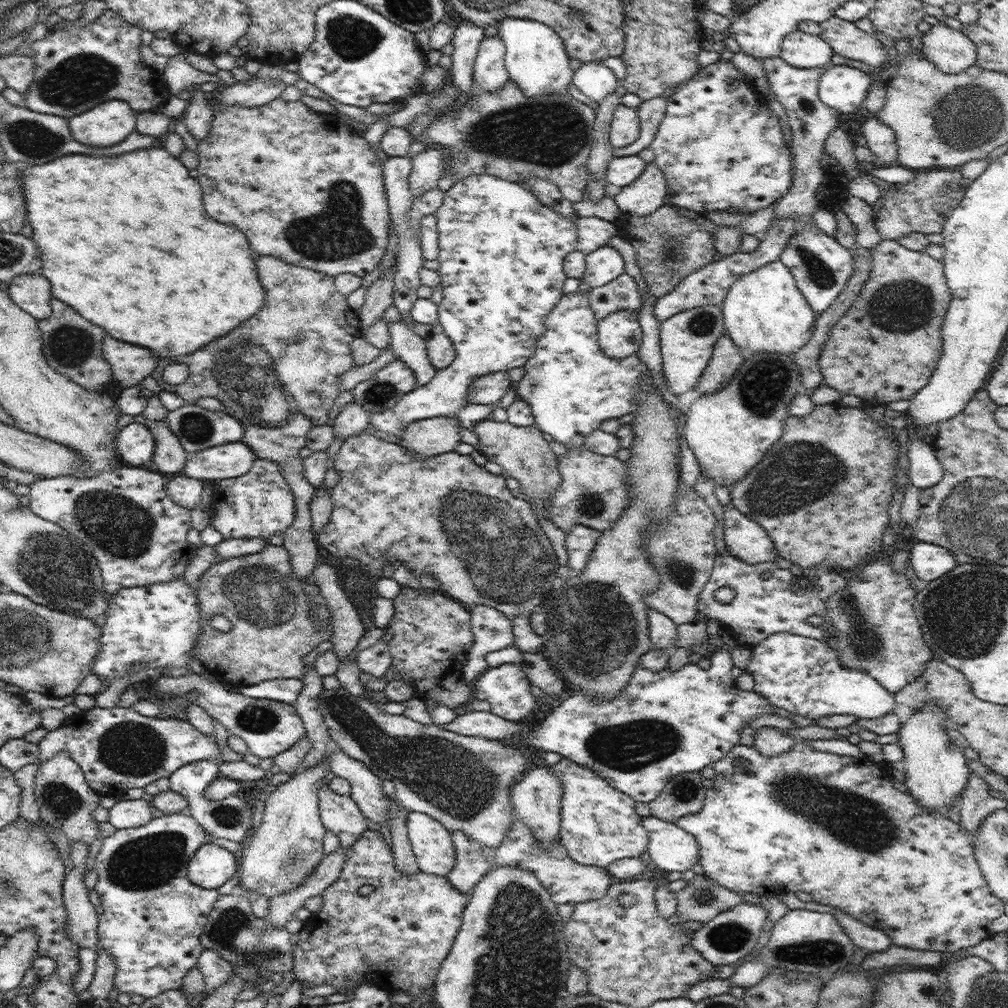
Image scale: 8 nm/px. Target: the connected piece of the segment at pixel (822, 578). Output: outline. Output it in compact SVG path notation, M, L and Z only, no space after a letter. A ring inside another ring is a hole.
M726 549L722 554L717 554L710 580L700 593L697 607L705 620L714 618L714 620L720 621L738 635L740 642L744 642L744 645L750 645L750 650L760 644L761 641L776 635L777 632L788 632L824 641L828 637L828 633L822 627L815 627L810 625L810 623L806 623L806 618L813 614L825 616L826 601L829 599L829 596L832 596L846 585L846 578L834 570L815 568L788 569L780 568L776 564L753 565L736 558ZM722 586L729 586L734 590L734 598L732 598L730 603L720 603L714 597L714 592L718 588L722 588Z

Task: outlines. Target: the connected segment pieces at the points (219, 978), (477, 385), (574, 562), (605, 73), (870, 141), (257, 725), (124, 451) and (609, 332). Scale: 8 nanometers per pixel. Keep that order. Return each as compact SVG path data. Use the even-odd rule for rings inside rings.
M204 949L201 952L197 967L203 974L206 994L212 994L233 976L233 964L213 950Z
M508 371L477 376L469 386L469 404L496 405L513 387L514 382L508 377Z
M577 524L570 532L565 533L565 545L568 552L568 564L574 570L584 570L588 559L595 549L602 532Z
M601 61L584 62L573 74L573 83L582 95L597 103L619 88L616 74Z
M872 117L864 122L861 130L867 140L867 147L872 150L874 156L884 167L890 168L897 164L898 147L895 134L888 128L887 124Z
M190 670L188 675L180 678L160 676L155 687L163 695L171 696L186 695L192 689L198 690L198 702L195 704L202 707L212 719L222 724L230 734L242 738L249 748L249 753L258 758L274 758L298 742L305 734L305 726L294 706L276 700L251 698L240 692L231 693L224 684L205 680L204 675L204 670L201 672Z
M134 421L119 430L115 449L122 464L141 467L153 460L155 441L146 425Z
M620 310L597 321L599 347L606 356L627 358L637 354L643 341L639 311Z

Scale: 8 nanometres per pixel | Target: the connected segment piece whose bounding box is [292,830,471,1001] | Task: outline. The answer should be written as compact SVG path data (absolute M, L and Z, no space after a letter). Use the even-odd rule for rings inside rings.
M366 830L362 833L362 836L352 846L346 848L346 860L343 866L340 878L333 882L322 894L323 906L320 912L315 913L308 920L304 921L303 931L295 935L293 941L293 968L292 971L295 976L295 980L302 982L303 984L309 984L312 988L320 986L320 984L331 984L335 986L340 993L345 994L347 990L356 990L360 985L364 983L370 983L376 985L378 988L384 989L389 994L395 992L395 990L401 990L406 992L417 1000L418 996L421 996L425 990L432 989L435 984L435 980L442 966L443 960L449 955L450 948L456 940L456 935L462 925L462 916L466 905L471 897L471 891L467 893L461 893L454 888L447 877L441 877L430 873L424 873L420 870L413 875L402 874L395 865L393 851L388 847L384 837L377 831ZM364 884L370 884L374 886L374 890L367 896L360 895L358 889Z

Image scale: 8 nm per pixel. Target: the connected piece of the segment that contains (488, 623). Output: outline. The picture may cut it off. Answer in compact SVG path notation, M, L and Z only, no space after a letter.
M485 604L473 605L469 609L474 645L463 669L463 680L471 685L490 668L486 654L514 646L515 639L511 620L500 610Z

